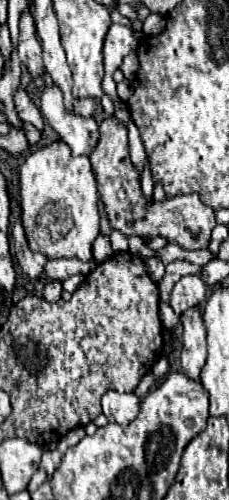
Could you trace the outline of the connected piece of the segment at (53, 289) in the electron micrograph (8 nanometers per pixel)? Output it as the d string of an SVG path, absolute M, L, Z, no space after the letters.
M54 281L54 283L48 283L42 291L42 297L48 301L48 303L56 303L60 299L60 293L62 293L62 283L60 281Z

